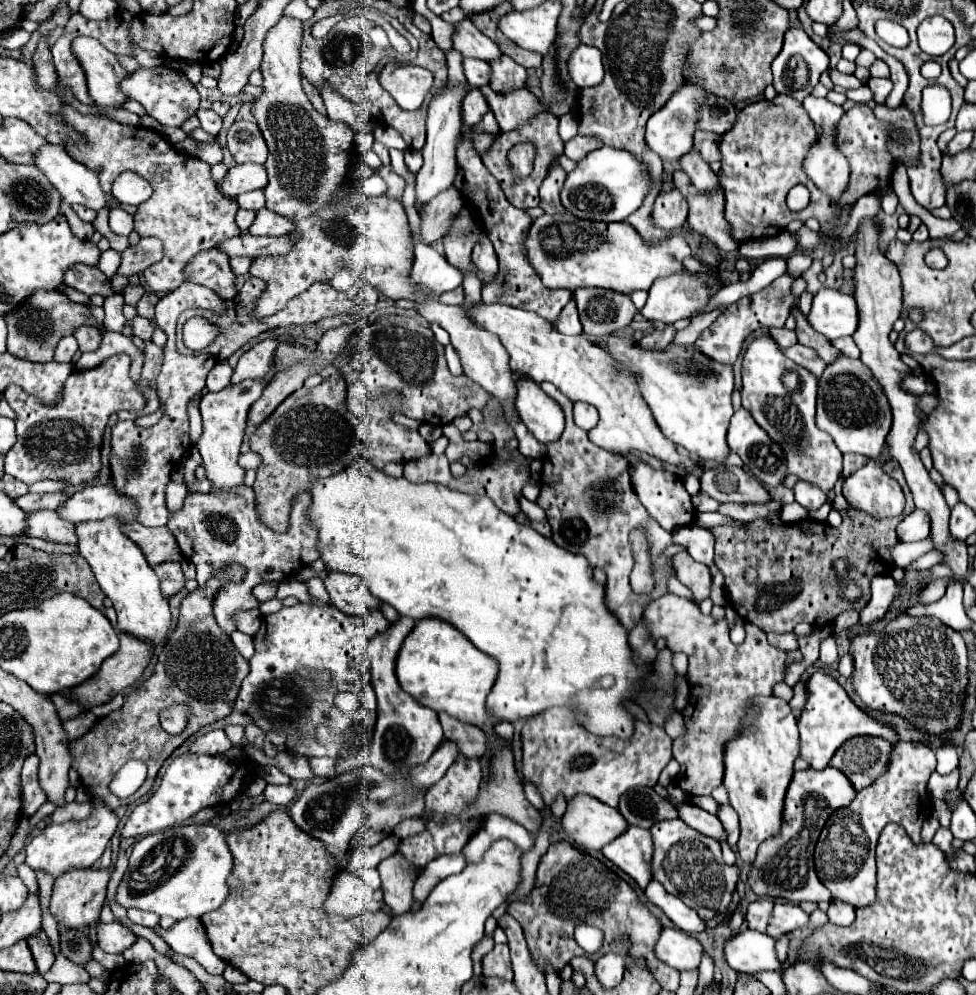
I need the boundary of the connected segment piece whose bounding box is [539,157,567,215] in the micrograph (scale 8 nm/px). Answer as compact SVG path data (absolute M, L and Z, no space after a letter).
M557 157L553 159L553 167L549 169L549 175L543 179L541 183L541 189L539 189L539 195L541 195L541 203L539 207L545 209L545 213L549 215L555 215L555 213L561 213L565 211L561 207L561 201L559 201L559 193L561 193L561 187L565 183L565 171L563 167L559 165Z

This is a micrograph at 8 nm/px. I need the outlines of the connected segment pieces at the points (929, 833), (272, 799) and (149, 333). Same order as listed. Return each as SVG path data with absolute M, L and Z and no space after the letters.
M929 817L929 819L923 823L923 833L921 833L923 843L931 843L931 839L933 839L933 835L935 835L937 827L939 827L939 821L937 821L935 817Z
M269 785L269 803L289 805L295 799L293 785Z
M143 317L133 319L133 331L135 331L135 337L139 337L141 341L151 341L153 337L153 325Z

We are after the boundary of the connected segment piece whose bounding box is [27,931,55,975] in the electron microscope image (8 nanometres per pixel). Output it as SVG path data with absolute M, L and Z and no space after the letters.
M41 931L41 935L33 935L33 939L27 939L27 943L35 957L39 975L45 975L51 969L51 965L55 963L55 953L53 953L53 947L51 947L45 931Z

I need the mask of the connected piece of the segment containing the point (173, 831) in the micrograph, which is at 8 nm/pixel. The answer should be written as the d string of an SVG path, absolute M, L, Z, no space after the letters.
M183 825L183 827L169 827L161 833L153 833L137 841L129 855L129 869L125 871L115 901L123 909L141 909L157 913L159 917L171 917L175 921L183 921L187 917L201 917L209 911L221 907L227 899L227 877L233 869L233 857L227 847L227 831L215 825Z

